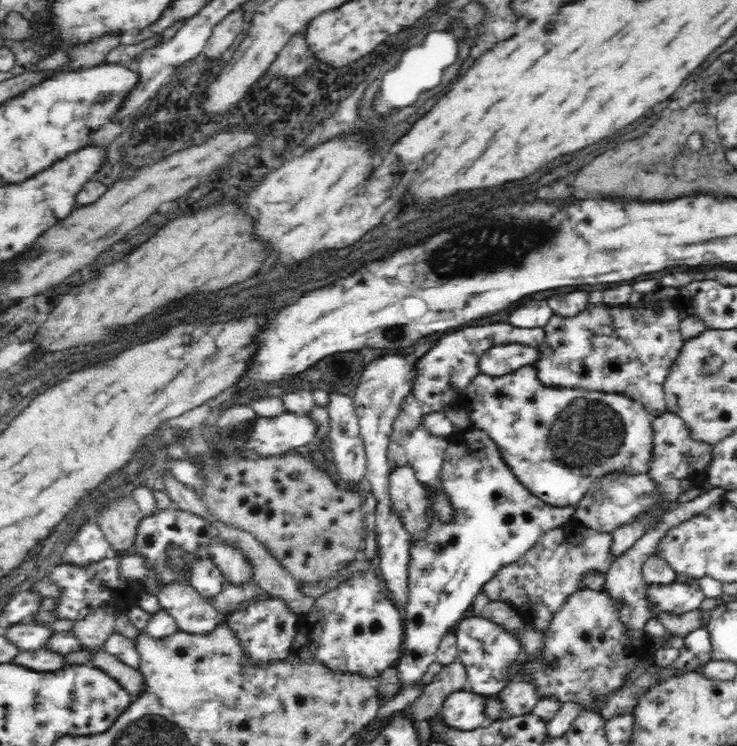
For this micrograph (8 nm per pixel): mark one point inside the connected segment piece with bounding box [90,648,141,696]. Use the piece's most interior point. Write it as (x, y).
(130, 678)

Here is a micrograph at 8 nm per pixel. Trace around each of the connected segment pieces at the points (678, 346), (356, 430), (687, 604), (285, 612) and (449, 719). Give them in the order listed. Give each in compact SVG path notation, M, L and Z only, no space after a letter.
M638 303L634 308L629 305L604 306L589 305L584 312L571 317L553 314L544 331L547 340L540 345L542 360L536 364L539 376L548 385L580 386L582 389L604 390L604 392L624 393L640 403L654 415L665 412L664 394L662 391L666 376L675 364L685 341L681 336L679 325L681 319L670 304L662 315L652 314L649 304Z
M332 393L327 409L331 418L331 429L327 436L329 443L327 452L330 452L330 455L325 456L334 460L334 468L338 472L340 482L355 484L356 489L358 482L367 474L368 456L361 437L359 416L357 415L353 399L344 394Z
M665 581L662 584L644 583L644 596L648 607L648 619L660 620L664 615L683 615L699 609L705 596L688 583Z
M269 595L266 599L257 600L250 606L231 612L226 623L238 632L239 639L246 644L247 652L260 661L280 660L291 654L299 620L300 614L292 610L288 600Z
M454 691L441 703L440 713L446 724L464 730L485 725L484 695L472 691Z

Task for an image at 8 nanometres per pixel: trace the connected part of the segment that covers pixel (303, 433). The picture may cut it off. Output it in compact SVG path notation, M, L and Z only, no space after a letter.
M292 412L273 418L259 417L251 439L244 444L245 457L279 456L287 450L312 443L314 421L311 417L298 416Z

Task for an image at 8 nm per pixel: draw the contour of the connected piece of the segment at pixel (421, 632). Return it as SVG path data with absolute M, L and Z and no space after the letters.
M476 428L455 433L453 436L448 438L448 446L445 452L441 479L442 484L444 485L444 490L447 492L449 499L452 501L452 506L455 508L455 519L451 523L444 524L440 523L440 521L436 518L434 522L434 531L431 532L431 538L427 540L427 543L424 543L423 546L414 548L414 550L410 550L411 559L409 564L411 571L410 587L412 598L410 600L410 604L403 608L404 614L402 617L404 636L401 644L400 658L398 658L398 660L396 660L396 664L393 665L393 689L391 690L390 696L398 694L402 690L402 686L410 686L410 684L421 682L421 678L424 676L428 666L437 660L441 640L448 633L452 632L452 628L458 624L460 619L468 615L473 606L476 595L482 588L484 588L485 583L492 580L494 576L498 575L504 567L520 560L522 556L531 550L531 548L536 544L536 542L538 542L538 539L545 532L558 528L566 523L573 522L572 512L575 510L574 506L555 507L536 498L536 496L534 496L516 477L512 476L508 466L504 463L504 460L501 459L500 454L495 452L492 442L489 442L489 439L485 436L484 431L477 430Z

